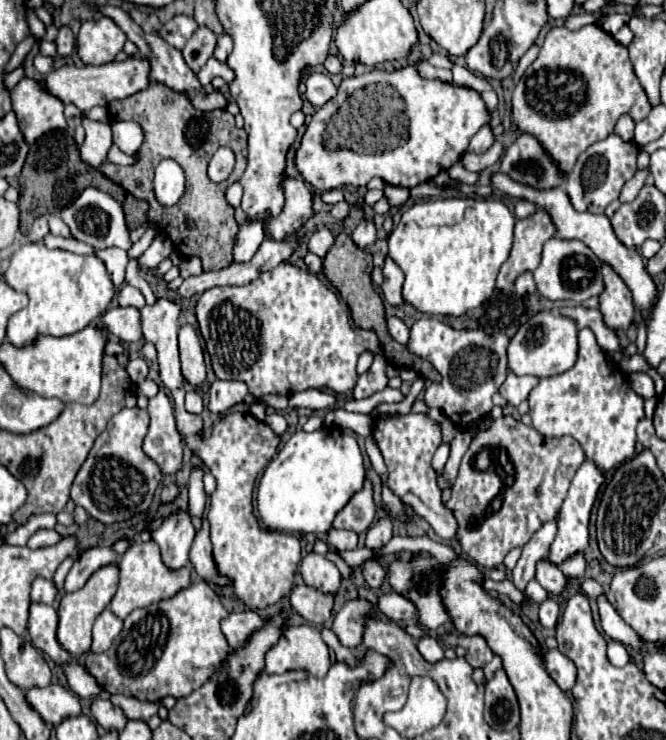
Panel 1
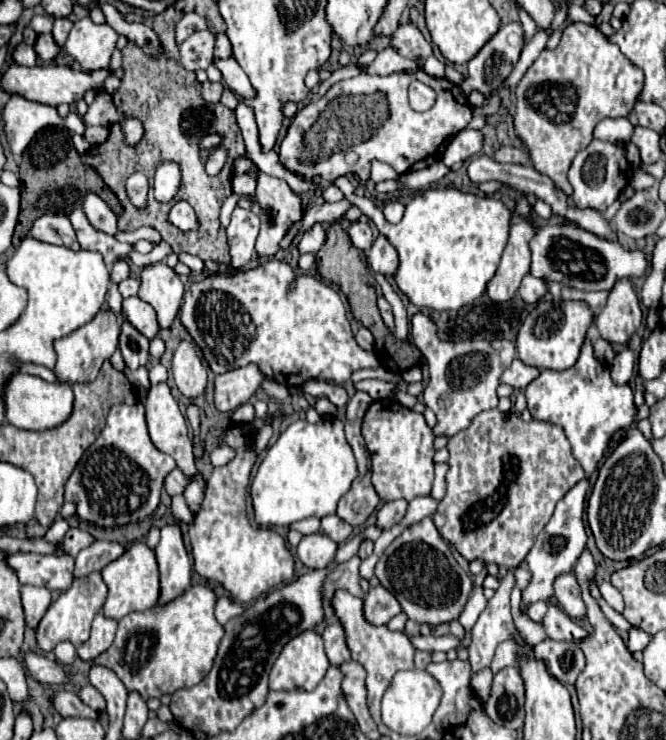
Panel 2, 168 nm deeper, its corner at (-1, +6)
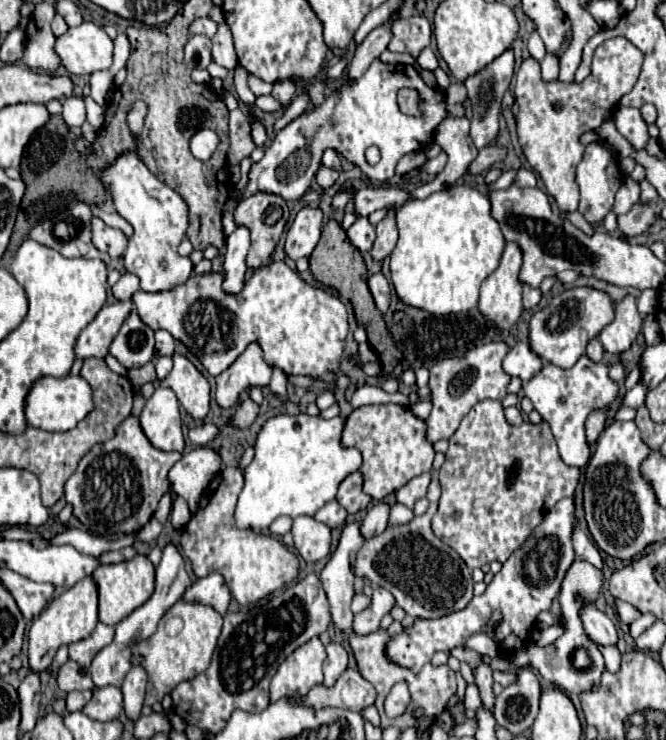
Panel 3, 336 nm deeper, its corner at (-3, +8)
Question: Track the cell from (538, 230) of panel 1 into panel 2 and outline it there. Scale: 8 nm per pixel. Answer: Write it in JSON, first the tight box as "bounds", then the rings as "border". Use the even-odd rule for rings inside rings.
{"bounds":[487,220,537,302],"border":[[[519,220],[511,226],[509,244],[495,276],[487,284],[487,294],[493,302],[509,302],[515,296],[521,278],[529,272],[529,240],[533,234],[537,234],[537,230],[531,222]]]}

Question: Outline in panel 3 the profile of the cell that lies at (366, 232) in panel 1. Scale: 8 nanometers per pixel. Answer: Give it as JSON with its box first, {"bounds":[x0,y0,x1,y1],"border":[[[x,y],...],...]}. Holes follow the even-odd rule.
{"bounds":[347,218,375,252],"border":[[[357,218],[355,224],[347,230],[347,238],[359,252],[369,252],[375,242],[375,226],[371,226],[367,218]]]}

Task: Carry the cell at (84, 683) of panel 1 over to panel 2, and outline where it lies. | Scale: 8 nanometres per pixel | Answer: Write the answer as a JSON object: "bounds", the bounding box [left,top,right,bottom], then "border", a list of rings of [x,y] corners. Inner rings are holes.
{"bounds":[55,642,77,666],"border":[[[61,642],[55,646],[55,658],[63,664],[63,666],[71,666],[77,658],[77,652],[75,652],[75,646],[73,644],[67,644],[67,642]]]}

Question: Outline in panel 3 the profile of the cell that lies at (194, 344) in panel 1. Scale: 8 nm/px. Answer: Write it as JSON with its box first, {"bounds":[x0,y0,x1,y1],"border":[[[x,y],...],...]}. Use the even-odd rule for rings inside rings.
{"bounds":[159,354,209,420],"border":[[[181,354],[173,356],[173,370],[167,378],[159,380],[159,386],[171,388],[181,406],[195,418],[203,420],[209,412],[209,382],[207,378]]]}

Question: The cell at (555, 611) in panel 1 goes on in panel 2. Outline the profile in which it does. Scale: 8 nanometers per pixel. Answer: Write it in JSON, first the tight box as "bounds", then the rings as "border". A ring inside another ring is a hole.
{"bounds":[543,604,587,640],"border":[[[549,604],[543,618],[543,628],[553,640],[581,640],[587,636],[587,630],[577,626],[557,604]]]}

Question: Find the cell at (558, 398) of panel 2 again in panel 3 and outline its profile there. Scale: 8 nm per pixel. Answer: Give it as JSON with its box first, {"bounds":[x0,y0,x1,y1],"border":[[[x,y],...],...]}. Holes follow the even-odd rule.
{"bounds":[523,356,619,466],"border":[[[581,356],[577,364],[567,370],[545,364],[539,374],[523,384],[523,392],[551,426],[561,460],[569,466],[585,466],[591,456],[591,446],[585,440],[585,418],[595,408],[611,406],[619,396],[619,386],[607,376],[607,366],[593,362],[587,356]]]}

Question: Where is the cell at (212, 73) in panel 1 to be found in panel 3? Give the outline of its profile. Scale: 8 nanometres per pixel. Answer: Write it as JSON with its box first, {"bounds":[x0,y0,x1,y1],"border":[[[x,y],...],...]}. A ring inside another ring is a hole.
{"bounds":[249,76,273,96],"border":[[[249,76],[249,88],[251,88],[251,92],[253,92],[255,96],[261,96],[261,94],[271,94],[271,90],[273,90],[273,86],[271,86],[269,82],[259,80],[257,76]]]}

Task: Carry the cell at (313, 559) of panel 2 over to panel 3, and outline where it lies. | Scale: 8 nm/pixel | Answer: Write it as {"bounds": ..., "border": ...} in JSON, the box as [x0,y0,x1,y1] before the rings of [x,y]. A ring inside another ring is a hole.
{"bounds":[291,516,331,562],"border":[[[297,516],[293,518],[291,528],[295,548],[303,556],[305,562],[317,562],[329,556],[331,534],[323,522],[317,522],[313,516]]]}

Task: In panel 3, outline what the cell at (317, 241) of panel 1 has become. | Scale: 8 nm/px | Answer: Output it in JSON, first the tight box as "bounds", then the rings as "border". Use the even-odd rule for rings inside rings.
{"bounds":[285,206,321,260],"border":[[[305,206],[297,212],[285,236],[285,254],[291,260],[299,260],[313,252],[321,236],[321,218],[321,210],[313,206]]]}

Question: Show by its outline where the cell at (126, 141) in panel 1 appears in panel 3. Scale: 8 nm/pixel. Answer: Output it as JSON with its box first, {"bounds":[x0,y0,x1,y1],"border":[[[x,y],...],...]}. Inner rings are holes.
{"bounds":[63,96,85,128],"border":[[[71,96],[63,102],[63,120],[69,128],[83,126],[83,122],[85,122],[85,102],[83,102],[83,98]]]}

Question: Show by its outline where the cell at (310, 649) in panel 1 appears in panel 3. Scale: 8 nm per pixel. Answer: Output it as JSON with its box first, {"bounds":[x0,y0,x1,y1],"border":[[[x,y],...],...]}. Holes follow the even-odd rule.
{"bounds":[271,638,325,702],"border":[[[311,638],[307,644],[289,654],[271,680],[271,702],[279,698],[301,698],[315,684],[321,684],[323,660],[325,646],[319,638]]]}

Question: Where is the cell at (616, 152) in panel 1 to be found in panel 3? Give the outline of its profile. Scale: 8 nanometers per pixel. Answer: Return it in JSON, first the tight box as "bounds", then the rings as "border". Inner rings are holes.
{"bounds":[577,142,621,224],"border":[[[593,142],[585,148],[583,160],[577,166],[577,184],[581,188],[579,212],[591,224],[603,224],[603,218],[613,208],[621,178],[615,156],[609,154],[603,144]]]}

